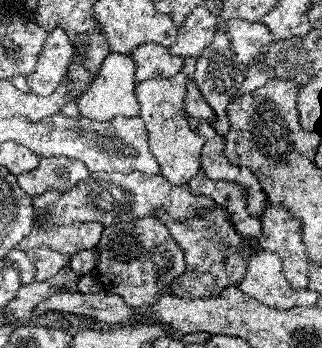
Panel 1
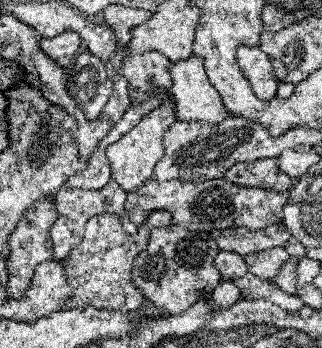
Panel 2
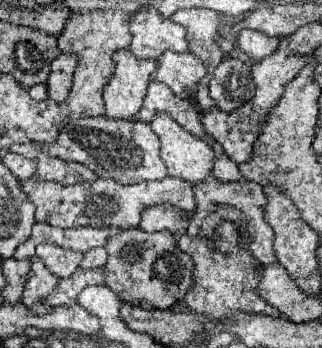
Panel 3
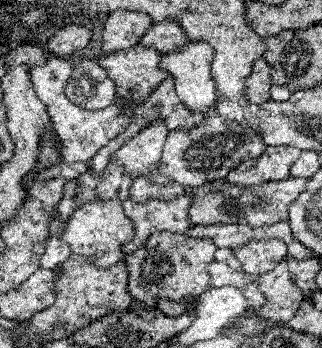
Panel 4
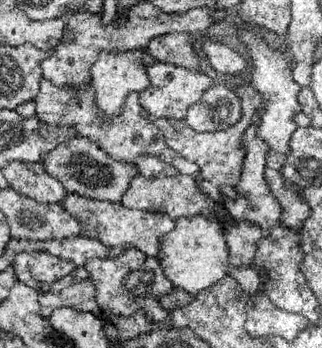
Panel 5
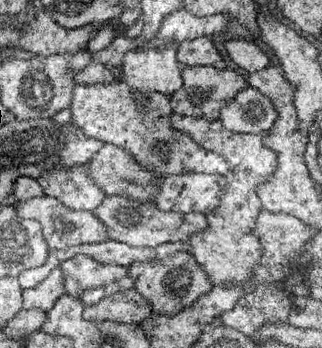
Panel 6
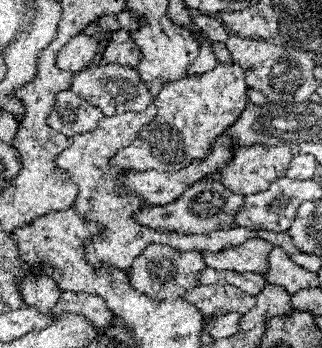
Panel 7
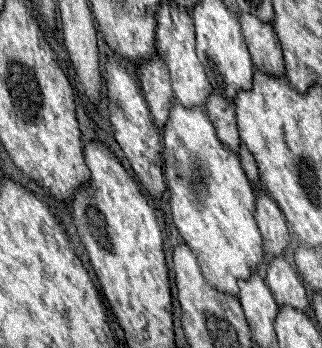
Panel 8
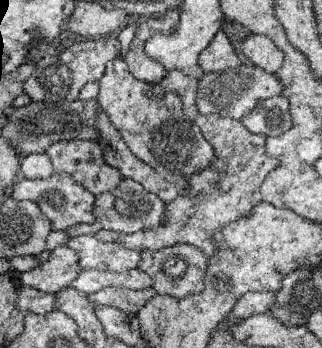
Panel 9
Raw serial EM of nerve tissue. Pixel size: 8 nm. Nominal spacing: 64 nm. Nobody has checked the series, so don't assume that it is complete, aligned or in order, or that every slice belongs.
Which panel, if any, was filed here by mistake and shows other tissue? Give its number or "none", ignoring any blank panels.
8

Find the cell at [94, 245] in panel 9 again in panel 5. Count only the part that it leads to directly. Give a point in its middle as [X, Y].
[38, 271]

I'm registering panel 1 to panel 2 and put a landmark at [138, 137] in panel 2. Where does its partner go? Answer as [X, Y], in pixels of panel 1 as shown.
[172, 128]

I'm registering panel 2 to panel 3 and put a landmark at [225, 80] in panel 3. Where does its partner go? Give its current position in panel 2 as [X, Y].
[96, 80]

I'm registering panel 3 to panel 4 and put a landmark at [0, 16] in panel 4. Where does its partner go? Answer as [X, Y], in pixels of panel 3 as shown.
[321, 16]

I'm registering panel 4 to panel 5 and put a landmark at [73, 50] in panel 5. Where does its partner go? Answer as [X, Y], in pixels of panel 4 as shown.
[231, 32]

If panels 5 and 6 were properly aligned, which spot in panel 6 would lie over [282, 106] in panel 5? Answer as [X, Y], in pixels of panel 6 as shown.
[314, 102]

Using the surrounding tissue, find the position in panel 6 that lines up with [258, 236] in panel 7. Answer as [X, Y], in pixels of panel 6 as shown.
[77, 250]

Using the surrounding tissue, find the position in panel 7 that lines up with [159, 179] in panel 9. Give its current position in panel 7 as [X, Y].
[181, 179]

